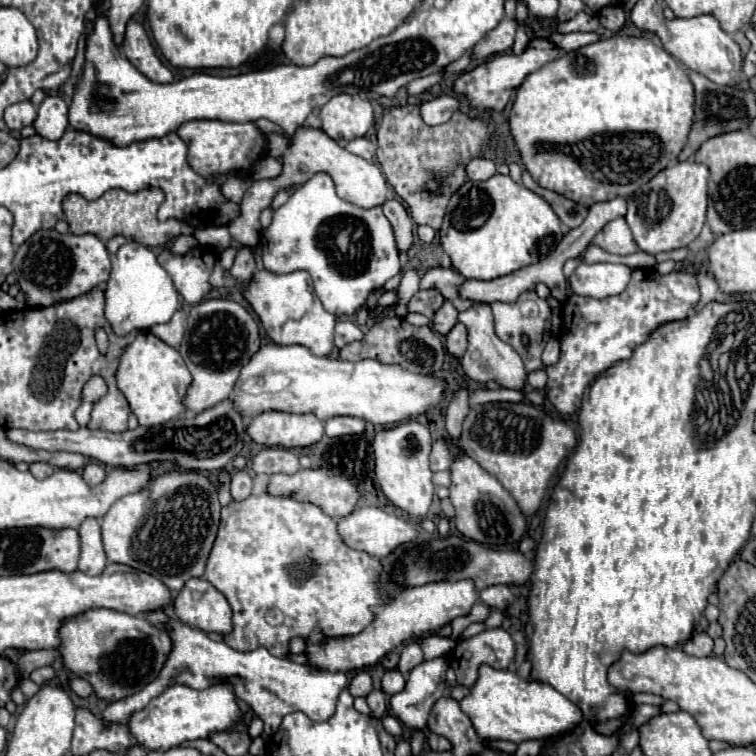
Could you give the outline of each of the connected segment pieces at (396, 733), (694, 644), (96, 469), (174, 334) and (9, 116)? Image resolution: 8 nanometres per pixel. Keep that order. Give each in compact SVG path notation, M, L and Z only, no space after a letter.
M387 714L387 716L383 718L383 728L385 728L393 738L399 738L399 736L401 736L401 732L403 732L399 718L397 718L397 716L393 716L393 714Z
M695 632L681 648L691 656L711 656L713 640L709 638L707 632Z
M89 462L85 468L83 468L83 480L87 480L87 484L99 484L105 480L107 476L107 468L99 462Z
M177 310L175 316L167 324L157 324L157 326L151 328L151 332L155 336L159 336L165 344L171 344L173 348L179 348L179 344L183 340L185 324L187 324L187 314L183 310Z
M29 100L19 102L5 110L5 124L9 126L9 130L21 130L21 128L33 124L35 116L37 116L37 110Z

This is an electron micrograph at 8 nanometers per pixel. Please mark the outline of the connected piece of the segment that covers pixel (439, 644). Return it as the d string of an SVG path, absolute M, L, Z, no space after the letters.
M427 636L425 638L425 660L433 660L437 656L445 656L457 646L451 638L439 638L439 636Z

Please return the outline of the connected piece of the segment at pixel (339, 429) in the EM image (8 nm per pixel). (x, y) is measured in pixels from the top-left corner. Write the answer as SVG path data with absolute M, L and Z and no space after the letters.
M333 416L325 422L325 434L331 438L345 434L361 434L363 430L365 430L365 420L353 416Z

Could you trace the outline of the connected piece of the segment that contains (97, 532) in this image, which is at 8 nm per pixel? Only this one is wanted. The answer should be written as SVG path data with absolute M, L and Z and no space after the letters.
M87 518L79 526L79 536L81 536L81 558L79 558L79 570L97 576L105 568L105 552L103 552L103 542L101 542L101 528L95 518Z

